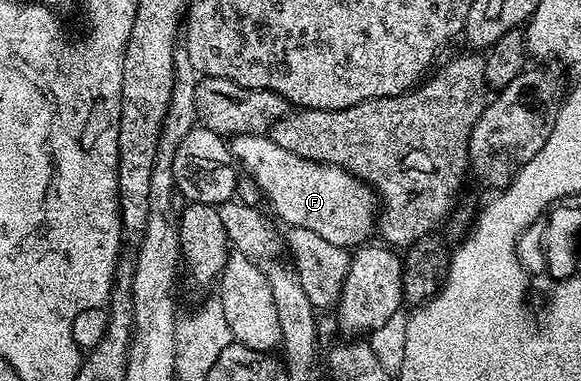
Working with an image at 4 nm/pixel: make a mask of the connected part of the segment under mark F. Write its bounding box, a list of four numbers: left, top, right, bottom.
[229,133,377,249]

